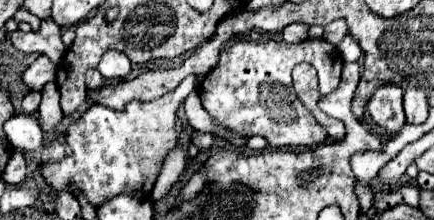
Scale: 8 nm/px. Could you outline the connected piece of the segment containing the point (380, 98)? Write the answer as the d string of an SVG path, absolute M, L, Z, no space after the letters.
M383 83L369 99L369 115L377 125L387 129L389 133L399 131L407 123L403 109L403 94L404 90L397 83Z

